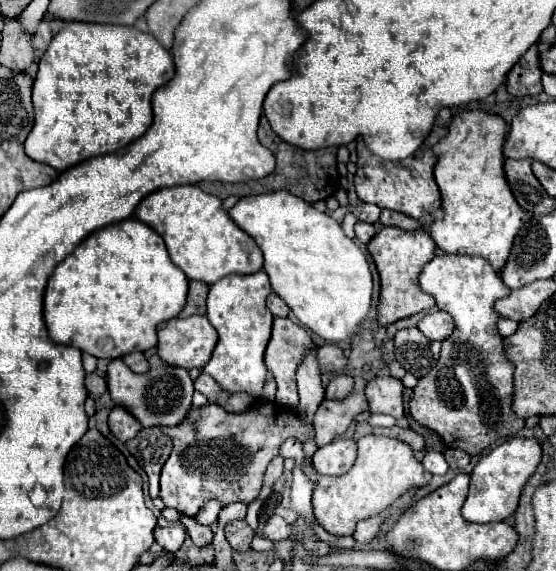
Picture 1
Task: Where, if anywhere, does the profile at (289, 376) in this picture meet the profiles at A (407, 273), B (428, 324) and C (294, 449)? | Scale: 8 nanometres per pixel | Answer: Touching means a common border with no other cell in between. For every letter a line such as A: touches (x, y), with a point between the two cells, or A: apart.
A: apart
B: apart
C: apart

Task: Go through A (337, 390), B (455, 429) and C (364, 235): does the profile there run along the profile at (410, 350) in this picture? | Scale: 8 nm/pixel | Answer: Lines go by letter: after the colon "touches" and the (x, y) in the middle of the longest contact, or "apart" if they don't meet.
A: apart
B: touches (435, 364)
C: apart

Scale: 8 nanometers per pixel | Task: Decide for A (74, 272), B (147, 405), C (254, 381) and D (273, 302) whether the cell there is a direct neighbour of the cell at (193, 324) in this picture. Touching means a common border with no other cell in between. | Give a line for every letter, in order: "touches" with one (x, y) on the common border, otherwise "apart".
A: touches (156, 338)
B: touches (179, 365)
C: touches (216, 341)
D: apart

